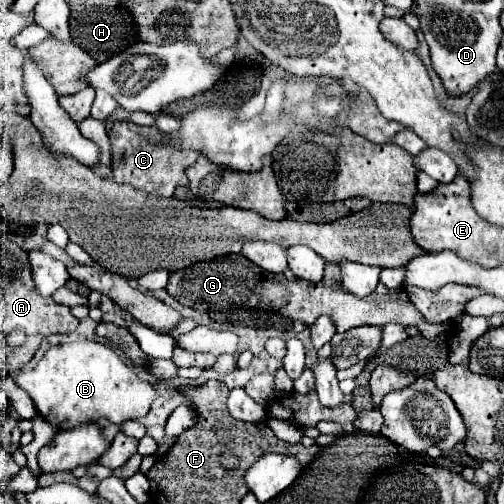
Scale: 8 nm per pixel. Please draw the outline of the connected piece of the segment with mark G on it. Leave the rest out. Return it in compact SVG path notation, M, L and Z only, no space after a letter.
M230 254L224 258L198 262L190 268L170 272L166 290L180 304L190 306L198 312L226 312L226 308L264 308L264 310L272 308L304 324L312 324L320 314L328 314L332 316L338 332L344 332L356 326L386 326L390 322L396 322L402 326L418 326L420 334L446 334L454 326L452 320L442 324L428 322L414 308L414 304L408 302L408 296L404 296L404 290L388 290L384 284L378 284L374 294L368 294L366 298L358 298L350 292L344 292L342 288L334 288L336 276L338 276L338 266L328 264L328 278L320 280L318 284L306 282L306 280L288 280L280 274L264 272L260 266L256 266L242 254Z

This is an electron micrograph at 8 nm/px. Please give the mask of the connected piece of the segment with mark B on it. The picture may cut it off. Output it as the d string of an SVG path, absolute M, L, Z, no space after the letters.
M90 340L52 346L36 368L16 374L14 382L32 396L38 414L60 430L74 428L82 422L94 422L96 418L122 424L146 416L156 398L154 386L142 380L134 368L128 368L114 348Z

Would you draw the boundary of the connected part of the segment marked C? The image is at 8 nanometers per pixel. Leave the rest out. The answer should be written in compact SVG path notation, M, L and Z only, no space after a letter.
M116 122L112 126L112 130L108 132L108 136L110 136L110 144L112 144L112 174L114 174L116 182L130 184L138 190L144 190L144 192L156 194L156 196L172 196L178 186L188 186L186 168L196 162L198 152L194 152L194 150L176 150L176 148L162 146L160 140L164 138L164 134L158 128L138 126L138 124L132 124L132 122Z

